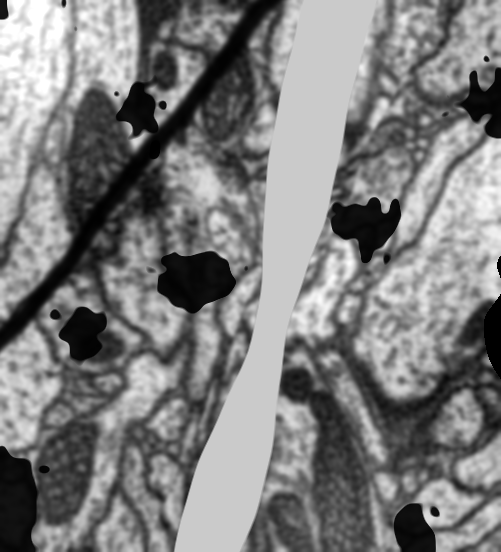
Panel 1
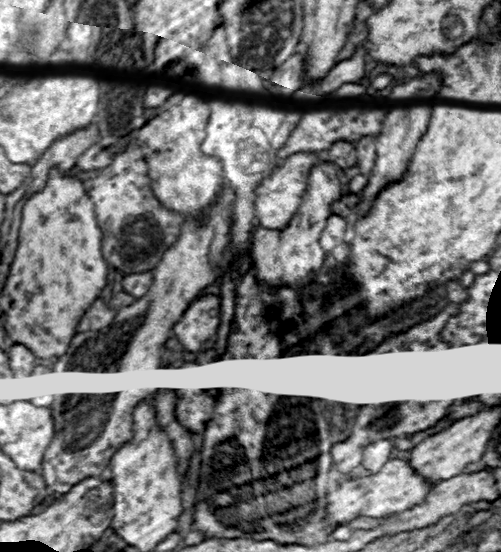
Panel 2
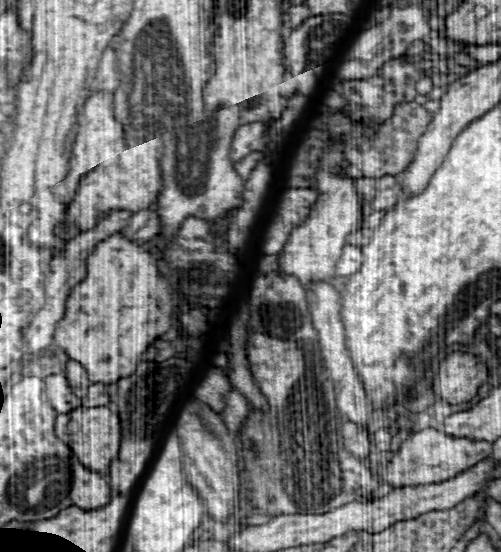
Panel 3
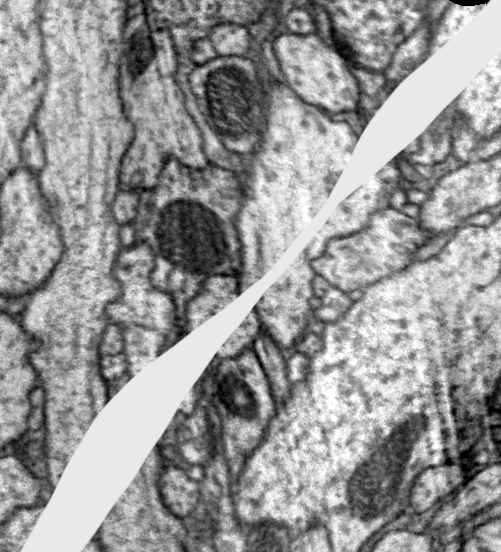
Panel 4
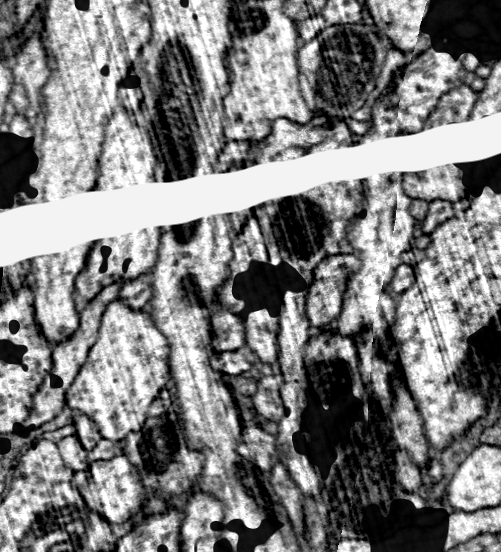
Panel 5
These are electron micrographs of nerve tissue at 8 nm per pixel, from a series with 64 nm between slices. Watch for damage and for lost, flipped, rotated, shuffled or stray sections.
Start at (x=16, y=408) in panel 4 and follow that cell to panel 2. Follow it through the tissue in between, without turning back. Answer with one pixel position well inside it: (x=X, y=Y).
(x=59, y=266)

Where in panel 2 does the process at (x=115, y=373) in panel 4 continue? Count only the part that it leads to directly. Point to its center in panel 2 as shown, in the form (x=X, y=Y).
(x=137, y=286)

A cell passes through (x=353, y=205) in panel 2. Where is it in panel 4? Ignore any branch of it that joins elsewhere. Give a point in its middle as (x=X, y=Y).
(x=312, y=343)

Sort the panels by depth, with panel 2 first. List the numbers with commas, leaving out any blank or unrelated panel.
2, 1, 3, 5, 4

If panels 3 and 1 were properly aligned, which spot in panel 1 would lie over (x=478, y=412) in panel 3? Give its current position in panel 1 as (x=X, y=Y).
(x=491, y=452)

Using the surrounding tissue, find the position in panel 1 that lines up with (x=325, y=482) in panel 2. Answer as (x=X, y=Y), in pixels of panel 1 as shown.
(x=374, y=508)

